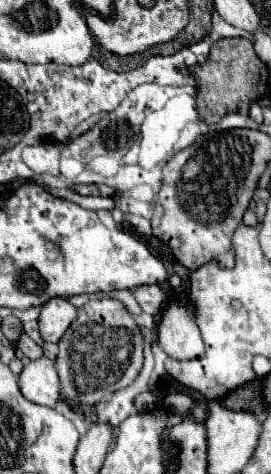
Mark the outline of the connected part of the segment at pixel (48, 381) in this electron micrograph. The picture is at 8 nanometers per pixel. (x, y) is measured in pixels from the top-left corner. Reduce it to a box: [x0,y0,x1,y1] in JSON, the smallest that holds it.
[20,357,60,407]

